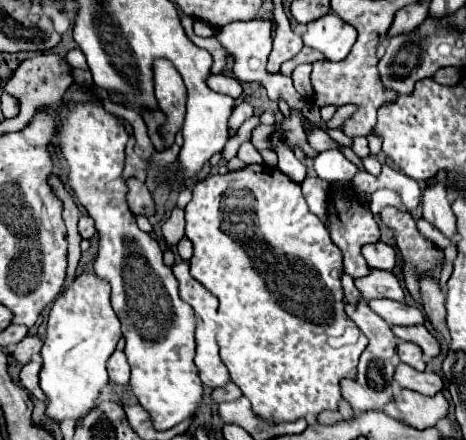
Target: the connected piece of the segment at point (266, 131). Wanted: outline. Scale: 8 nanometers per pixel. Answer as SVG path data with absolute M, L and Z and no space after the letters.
M258 125L258 127L254 129L254 133L252 133L252 145L254 145L256 149L270 149L268 139L270 139L270 135L272 135L274 131L276 131L274 125Z

